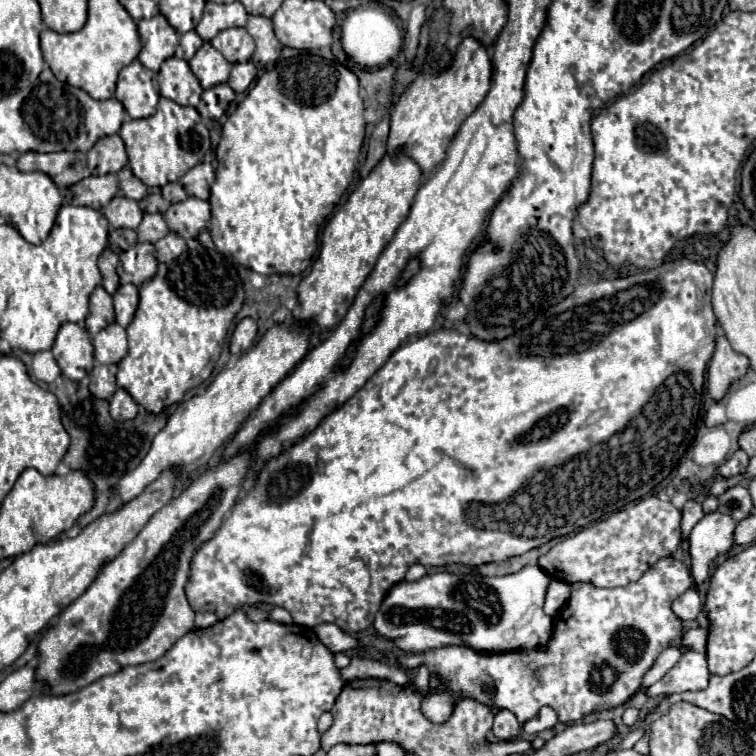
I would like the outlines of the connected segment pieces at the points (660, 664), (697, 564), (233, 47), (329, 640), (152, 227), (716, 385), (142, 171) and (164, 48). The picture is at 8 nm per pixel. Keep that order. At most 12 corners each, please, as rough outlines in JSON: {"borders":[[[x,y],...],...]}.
{"borders":[[[670,646],[642,680],[652,686],[680,660],[686,648]],[[704,514],[692,528],[690,556],[696,584],[710,562],[732,550],[736,520]],[[228,28],[210,43],[230,64],[248,62],[254,38]],[[336,624],[314,628],[318,640],[332,652],[346,652],[358,640]],[[144,214],[138,242],[150,244],[168,234],[162,214]],[[726,336],[716,338],[708,362],[708,392],[724,398],[728,386],[748,370]],[[160,98],[120,136],[146,186],[180,180],[210,150],[198,110]],[[162,14],[140,20],[138,60],[158,72],[178,34]]]}

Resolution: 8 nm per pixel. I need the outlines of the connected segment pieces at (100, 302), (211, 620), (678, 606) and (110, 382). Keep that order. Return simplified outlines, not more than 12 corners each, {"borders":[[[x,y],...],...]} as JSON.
{"borders":[[[102,286],[90,296],[86,330],[94,336],[114,322],[112,296]],[[198,612],[196,628],[208,628],[218,622],[214,612]],[[694,588],[680,594],[672,610],[684,622],[696,620],[702,610]],[[96,364],[90,372],[90,392],[112,398],[116,392],[114,364]]]}

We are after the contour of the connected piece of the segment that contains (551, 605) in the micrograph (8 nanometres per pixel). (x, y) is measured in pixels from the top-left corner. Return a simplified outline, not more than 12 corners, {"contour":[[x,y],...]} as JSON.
{"contour":[[552,580],[544,612],[554,616],[568,600],[570,584]]}

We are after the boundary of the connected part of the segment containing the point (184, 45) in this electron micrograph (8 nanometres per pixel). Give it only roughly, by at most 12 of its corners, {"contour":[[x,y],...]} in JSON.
{"contour":[[194,32],[180,36],[182,58],[190,60],[204,40]]}

